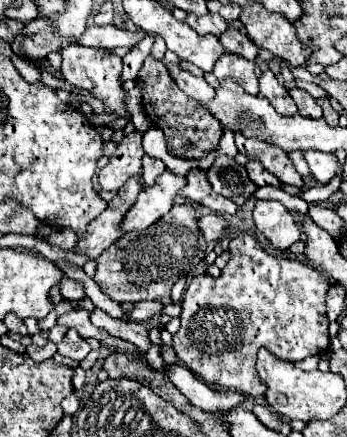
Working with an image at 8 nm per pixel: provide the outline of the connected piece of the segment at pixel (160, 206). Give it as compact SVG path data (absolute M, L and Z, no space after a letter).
M167 169L161 177L157 177L155 185L139 193L137 201L131 205L125 219L121 221L121 231L129 233L149 229L153 223L157 223L157 219L169 213L169 209L173 207L173 199L177 197L179 189L185 187L185 183L185 177L179 177Z

